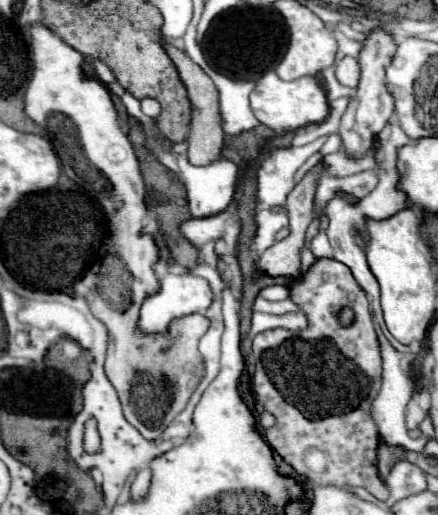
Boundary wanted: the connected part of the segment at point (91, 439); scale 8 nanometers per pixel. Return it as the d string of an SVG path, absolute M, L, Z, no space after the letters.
M88 423L88 425L86 425L86 439L84 439L84 447L86 447L86 451L94 453L94 451L98 451L98 445L100 445L100 441L98 441L98 435L96 435L96 425Z

